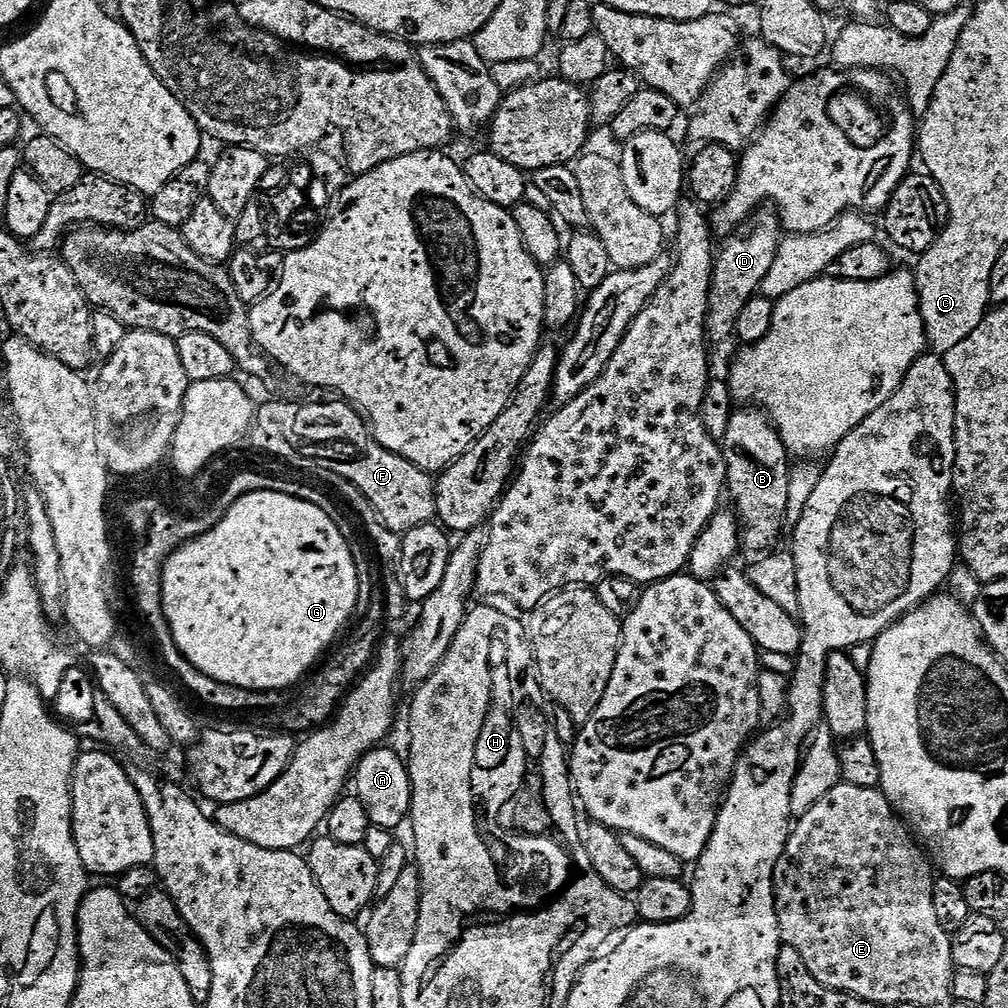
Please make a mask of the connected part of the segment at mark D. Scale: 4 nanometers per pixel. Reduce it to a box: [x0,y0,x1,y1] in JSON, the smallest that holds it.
[706,206,782,345]

